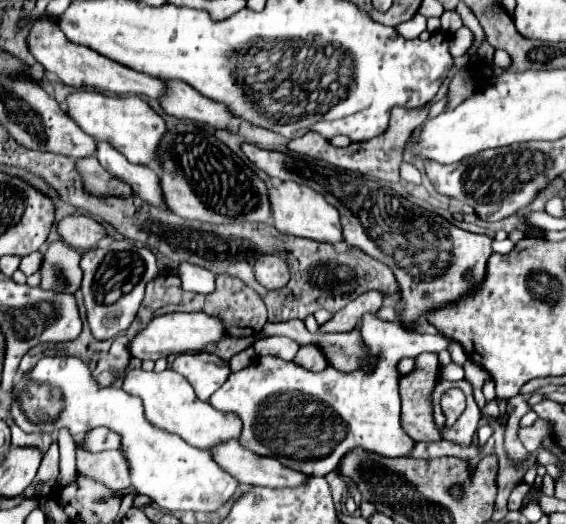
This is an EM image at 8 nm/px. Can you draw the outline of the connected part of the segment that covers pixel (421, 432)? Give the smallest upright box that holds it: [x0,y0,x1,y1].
[398,352,442,443]

